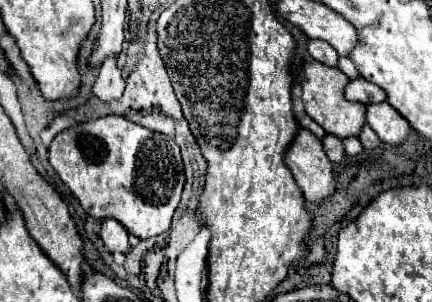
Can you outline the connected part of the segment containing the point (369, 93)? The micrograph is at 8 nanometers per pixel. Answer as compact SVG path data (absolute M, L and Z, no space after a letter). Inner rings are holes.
M362 77L352 79L346 85L344 95L346 95L348 101L358 101L358 103L380 103L380 101L386 99L384 89L380 89L376 83L364 81Z

